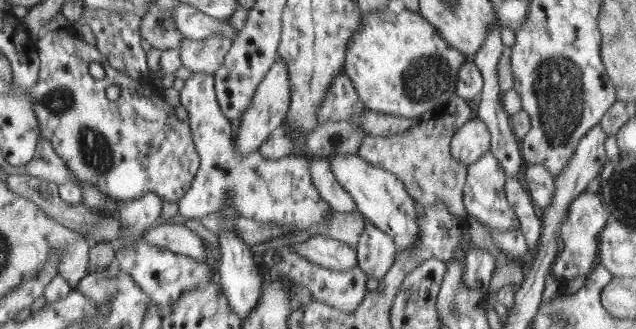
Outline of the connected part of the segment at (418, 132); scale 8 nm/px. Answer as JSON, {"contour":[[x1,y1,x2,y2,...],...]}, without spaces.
{"contour":[[456,95,436,110,422,114,419,121,403,134,372,136,366,134,362,139,358,155,376,167,391,171,399,176,407,191,414,197,415,204,432,208,443,204,450,216,466,219,467,211,463,203,463,190,467,177,467,166,452,157,451,139,456,130,475,113,469,101]]}

